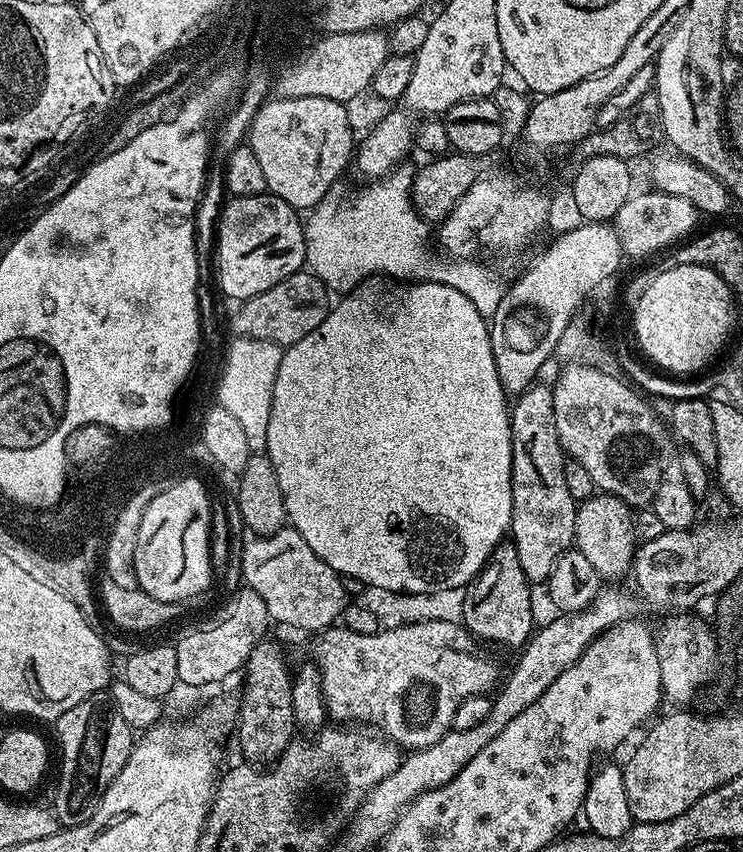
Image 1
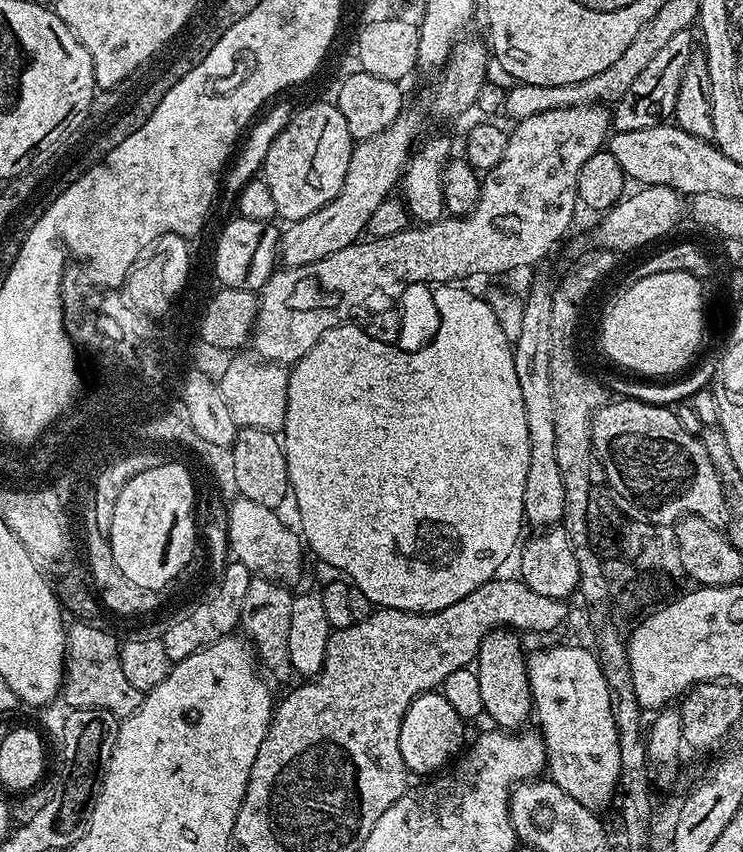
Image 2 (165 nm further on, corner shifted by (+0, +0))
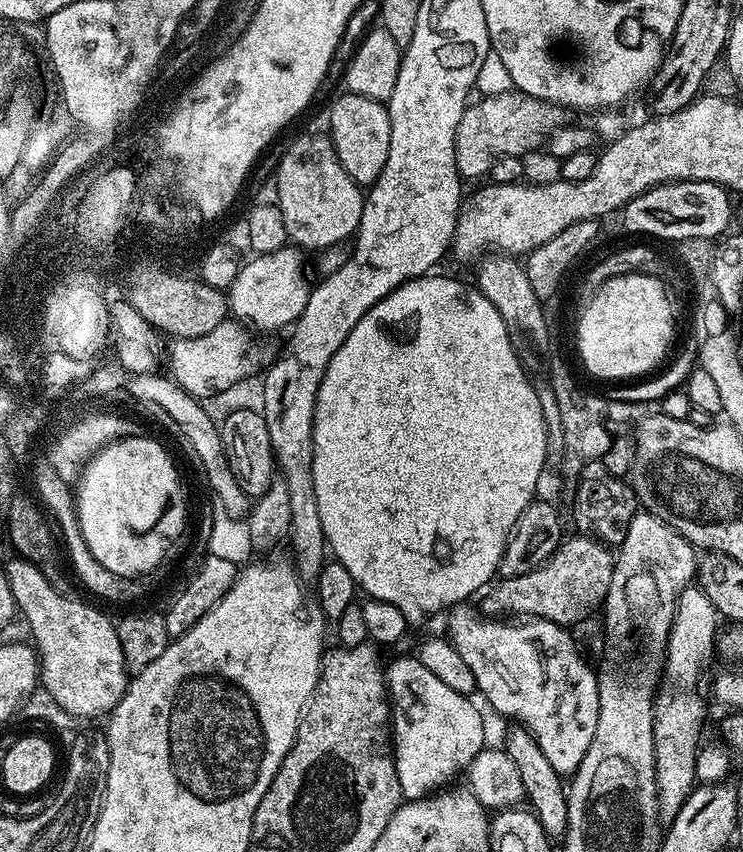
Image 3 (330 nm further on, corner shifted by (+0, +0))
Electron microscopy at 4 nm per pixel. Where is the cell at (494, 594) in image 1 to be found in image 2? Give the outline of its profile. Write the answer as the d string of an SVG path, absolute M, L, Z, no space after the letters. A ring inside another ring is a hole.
M512 630L491 632L482 642L474 661L478 674L478 687L482 694L484 716L492 719L497 729L520 730L534 716L532 691L528 681L528 661L526 651L520 645L521 637Z

